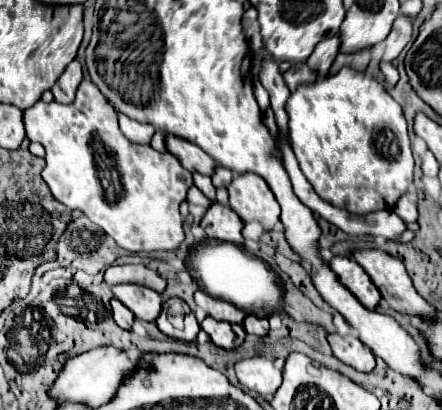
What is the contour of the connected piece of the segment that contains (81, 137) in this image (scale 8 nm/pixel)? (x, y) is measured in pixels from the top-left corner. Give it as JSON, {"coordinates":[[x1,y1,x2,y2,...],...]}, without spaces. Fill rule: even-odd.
{"coordinates":[[83,80,73,104,63,106,59,102,39,100,33,108,23,112,25,132,29,140,41,142,47,156,47,166,43,168,43,180,51,188,55,200,71,210,81,210,93,224,103,228,121,248,129,252,153,252,153,250,173,250,177,248,185,234,181,226,179,204,187,198,187,190,193,186,191,172,179,164,179,160,169,152,155,152,149,144,129,142,119,126,113,106,97,90,91,80]]}

